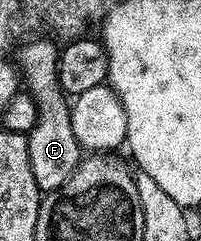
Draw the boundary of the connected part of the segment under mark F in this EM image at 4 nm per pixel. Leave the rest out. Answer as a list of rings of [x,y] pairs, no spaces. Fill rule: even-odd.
[[[31,39],[20,44],[17,49],[17,69],[22,84],[37,103],[37,123],[26,134],[27,158],[33,171],[36,190],[43,195],[57,191],[57,187],[61,187],[65,179],[73,175],[81,160],[81,146],[77,143],[77,135],[73,135],[71,105],[57,79],[59,51],[60,46],[51,39]]]

